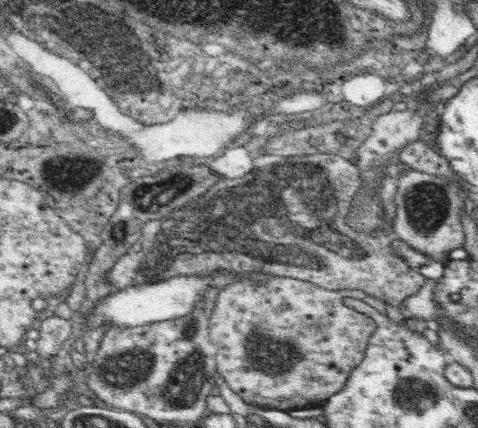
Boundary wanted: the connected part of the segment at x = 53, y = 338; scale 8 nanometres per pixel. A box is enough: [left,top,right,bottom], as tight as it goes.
[36,311,72,360]

